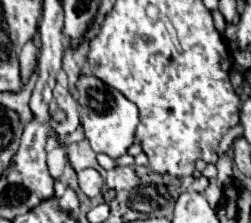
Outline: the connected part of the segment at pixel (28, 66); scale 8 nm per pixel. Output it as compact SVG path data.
M29 40L23 50L21 50L21 56L19 56L19 62L21 62L21 80L27 82L31 72L35 70L37 66L37 46L33 44L33 40Z

